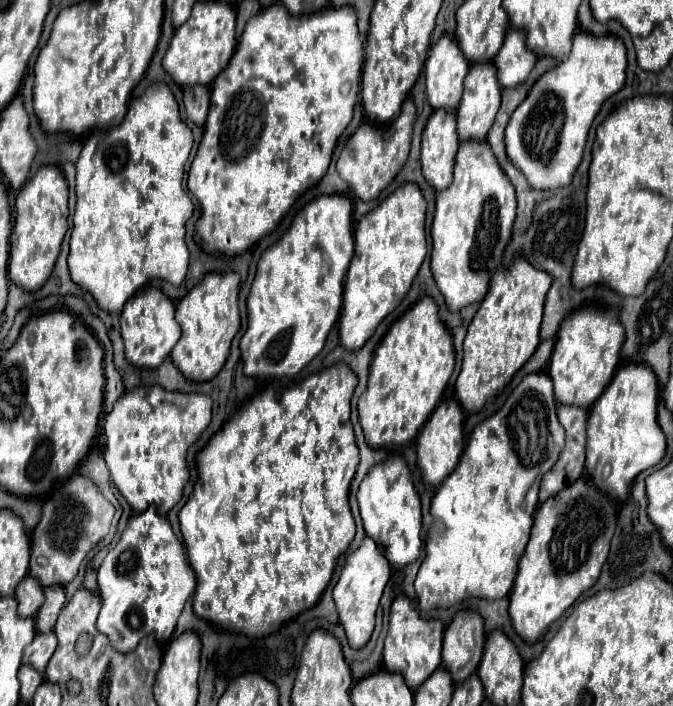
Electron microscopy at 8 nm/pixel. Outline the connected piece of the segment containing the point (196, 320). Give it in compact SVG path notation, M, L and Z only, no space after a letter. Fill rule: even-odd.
M227 272L207 274L177 306L177 322L183 328L183 334L175 348L171 350L171 360L179 368L179 372L191 382L207 382L219 374L223 368L231 340L235 338L241 318L239 318L239 274Z

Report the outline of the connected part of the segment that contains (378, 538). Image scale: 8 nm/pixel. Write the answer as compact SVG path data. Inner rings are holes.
M391 456L383 464L371 468L357 494L361 518L367 536L371 536L387 556L393 568L403 568L419 558L421 552L421 500L411 482L411 472L401 456Z

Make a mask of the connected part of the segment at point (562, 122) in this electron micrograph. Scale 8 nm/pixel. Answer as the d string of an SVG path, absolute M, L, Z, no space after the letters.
M581 32L573 38L571 54L533 84L505 128L507 158L523 172L531 188L551 190L571 184L581 164L591 122L601 104L623 88L625 68L627 52L619 38L597 38Z

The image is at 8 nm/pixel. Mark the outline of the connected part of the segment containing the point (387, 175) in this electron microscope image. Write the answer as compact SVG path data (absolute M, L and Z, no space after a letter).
M407 98L401 106L401 114L391 122L387 130L379 130L375 126L363 124L357 128L357 132L349 138L347 146L343 148L339 160L337 160L337 172L341 178L349 184L353 194L369 202L381 194L381 190L393 182L393 178L399 174L403 168L409 148L411 148L411 132L413 132L413 122L415 122L415 104L411 98Z

